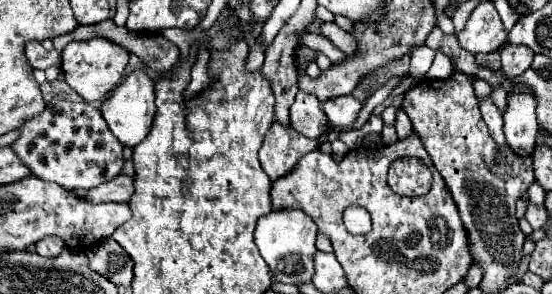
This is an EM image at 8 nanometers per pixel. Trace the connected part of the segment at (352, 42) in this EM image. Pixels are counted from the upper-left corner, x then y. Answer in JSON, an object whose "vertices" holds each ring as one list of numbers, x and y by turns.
{"vertices":[[324,23,324,25,322,25,322,35,326,35,326,37,328,37,338,49,342,49,346,55,354,53,356,47,358,47,356,39,354,39,350,33,342,31,336,23]]}

